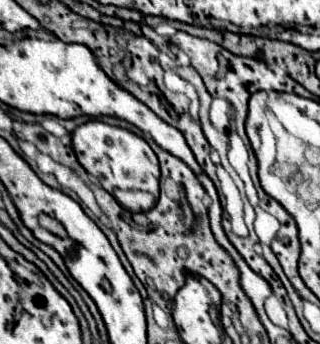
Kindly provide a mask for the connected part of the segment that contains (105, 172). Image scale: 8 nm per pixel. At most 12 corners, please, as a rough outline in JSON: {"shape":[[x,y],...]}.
{"shape":[[87,121],[79,163],[113,189],[159,195],[159,159],[143,137]]}

